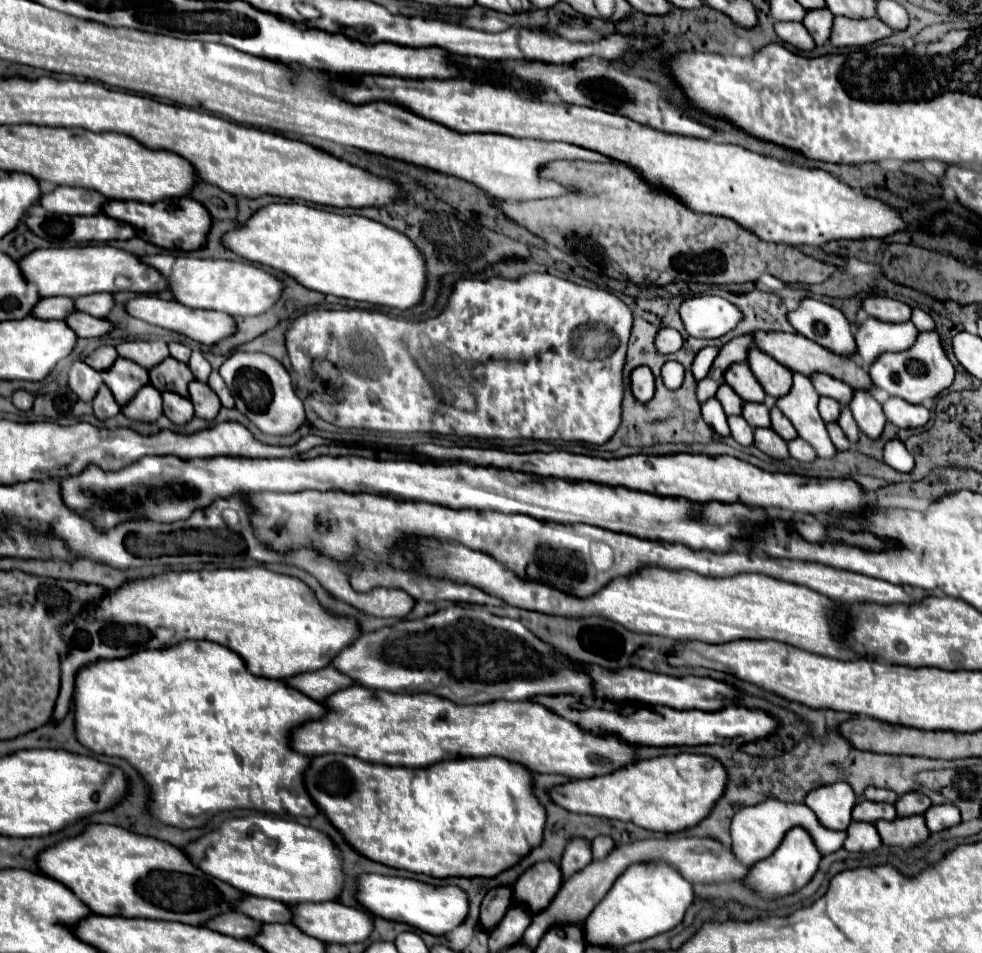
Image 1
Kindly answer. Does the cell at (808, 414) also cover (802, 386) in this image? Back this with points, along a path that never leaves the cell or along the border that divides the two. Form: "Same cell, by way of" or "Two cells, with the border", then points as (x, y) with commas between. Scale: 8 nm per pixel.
Same cell, by way of (802, 400)

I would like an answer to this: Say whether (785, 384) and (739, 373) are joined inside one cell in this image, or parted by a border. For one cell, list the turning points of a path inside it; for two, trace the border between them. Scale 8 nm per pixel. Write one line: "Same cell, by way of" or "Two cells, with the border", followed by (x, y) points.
Two cells, with the border (747, 362), (756, 380), (758, 380), (767, 395)

